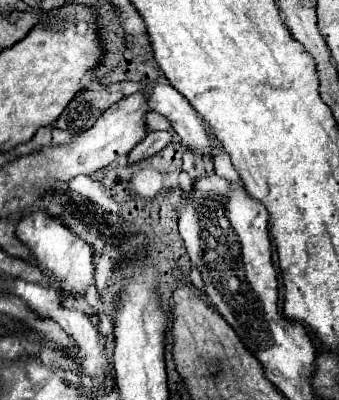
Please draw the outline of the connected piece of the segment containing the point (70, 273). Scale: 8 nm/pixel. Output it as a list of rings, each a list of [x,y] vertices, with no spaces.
[[[32,212],[24,220],[20,220],[16,234],[32,250],[42,274],[50,282],[54,282],[62,288],[70,286],[78,292],[78,296],[82,296],[82,292],[90,288],[90,284],[94,280],[92,248],[84,240],[76,238],[76,234],[70,228],[66,228],[64,224],[60,224],[60,220],[50,218],[46,212]]]

